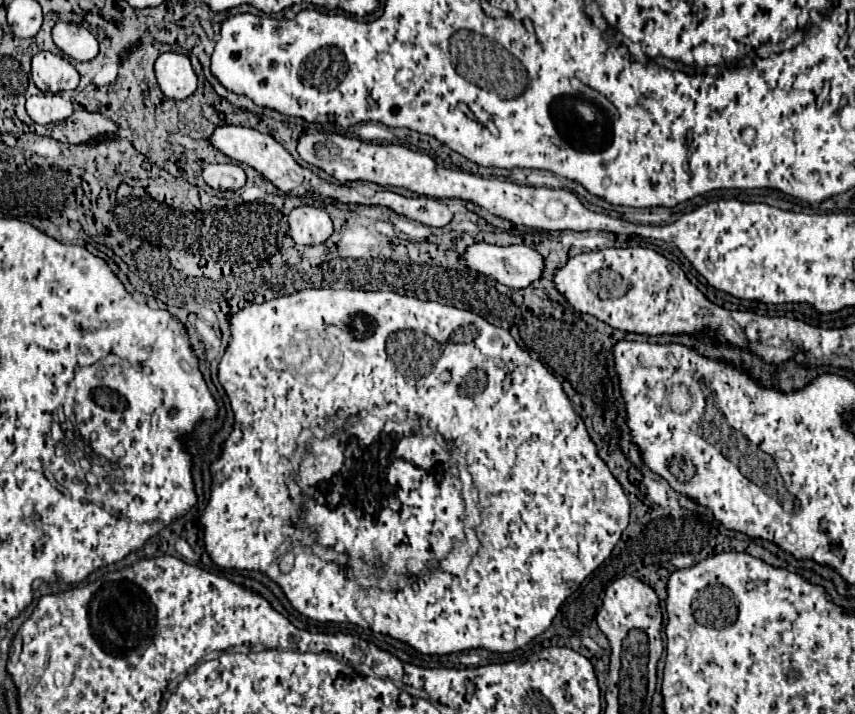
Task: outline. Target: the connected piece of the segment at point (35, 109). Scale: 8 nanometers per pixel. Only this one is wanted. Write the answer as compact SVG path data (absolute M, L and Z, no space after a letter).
M38 94L26 100L26 112L36 124L50 124L50 122L66 120L74 112L74 106L64 96Z

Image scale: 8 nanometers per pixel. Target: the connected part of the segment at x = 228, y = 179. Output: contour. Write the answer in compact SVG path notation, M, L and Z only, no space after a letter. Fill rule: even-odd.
M206 164L202 178L216 190L238 190L246 184L246 174L238 164Z

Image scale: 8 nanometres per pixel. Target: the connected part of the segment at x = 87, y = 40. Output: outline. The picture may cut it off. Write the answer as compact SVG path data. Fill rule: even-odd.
M58 22L52 28L52 38L56 46L78 62L90 62L98 56L98 40L92 32L74 22Z

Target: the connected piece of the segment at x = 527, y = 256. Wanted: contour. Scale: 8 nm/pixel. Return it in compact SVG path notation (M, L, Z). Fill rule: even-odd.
M474 244L462 256L462 262L510 288L528 288L544 274L544 258L528 246L490 246Z

